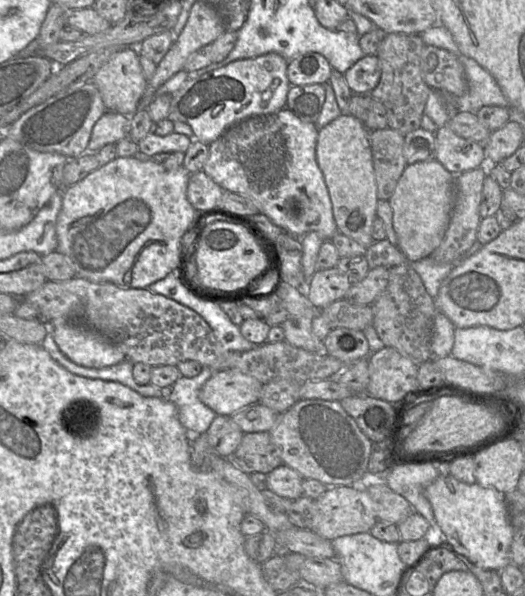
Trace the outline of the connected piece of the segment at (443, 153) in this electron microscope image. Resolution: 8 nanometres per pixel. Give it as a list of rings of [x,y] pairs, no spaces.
[[[447,125],[439,127],[435,136],[435,159],[454,175],[486,165],[484,143],[462,138]]]

